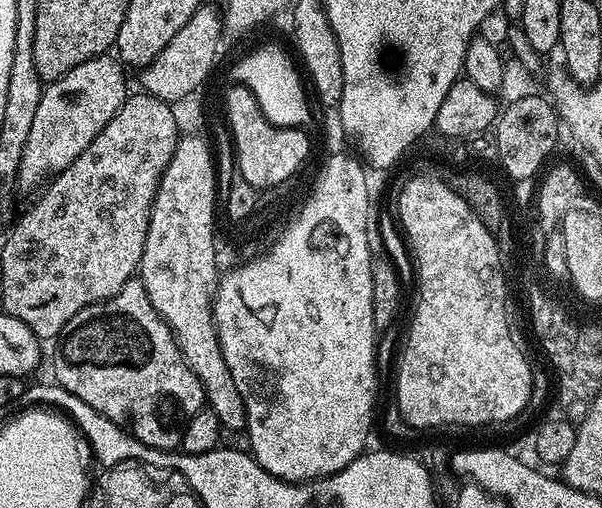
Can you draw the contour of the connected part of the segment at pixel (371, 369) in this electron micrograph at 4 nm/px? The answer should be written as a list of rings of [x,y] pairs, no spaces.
[[[326,157],[325,167],[309,194],[309,199],[300,203],[293,227],[289,234],[281,239],[278,249],[264,261],[254,262],[235,274],[229,275],[221,287],[221,295],[217,300],[217,319],[221,327],[221,338],[225,345],[226,358],[232,367],[231,376],[235,379],[235,388],[239,388],[239,396],[243,396],[243,404],[247,412],[244,433],[249,434],[249,446],[253,459],[269,474],[284,482],[311,482],[314,478],[326,478],[343,468],[347,468],[366,449],[365,441],[369,438],[369,429],[373,426],[373,405],[377,402],[377,334],[379,327],[373,319],[371,304],[371,276],[375,253],[369,247],[371,234],[365,227],[365,180],[361,170],[353,161],[344,157]]]

